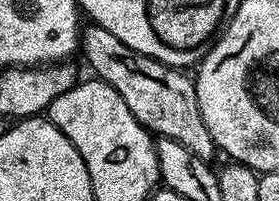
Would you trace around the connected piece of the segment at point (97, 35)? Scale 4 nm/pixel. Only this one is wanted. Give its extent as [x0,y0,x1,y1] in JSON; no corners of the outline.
[79,24,217,160]

